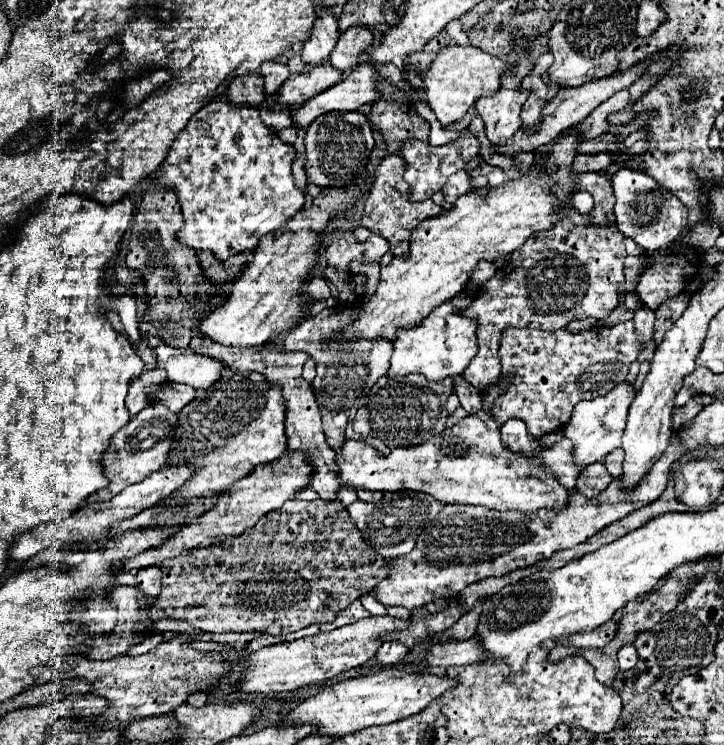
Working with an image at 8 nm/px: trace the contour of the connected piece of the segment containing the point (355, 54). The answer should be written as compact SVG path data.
M350 26L348 30L344 30L338 38L336 48L332 50L328 62L344 72L348 68L354 68L360 62L360 54L374 42L372 30L368 26Z

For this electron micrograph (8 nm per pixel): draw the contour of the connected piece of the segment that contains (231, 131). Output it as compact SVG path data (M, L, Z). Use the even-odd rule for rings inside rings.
M210 102L192 116L188 126L176 136L166 160L161 164L154 181L160 186L172 186L184 214L184 226L176 234L178 240L194 250L210 250L216 260L224 262L238 252L254 252L260 238L266 234L282 234L284 226L304 206L304 194L296 188L290 166L294 160L294 146L278 138L278 134L264 126L258 108L230 102Z

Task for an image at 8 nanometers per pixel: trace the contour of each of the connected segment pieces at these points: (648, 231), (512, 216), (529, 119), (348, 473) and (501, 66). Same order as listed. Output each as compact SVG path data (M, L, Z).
M620 168L612 174L610 180L616 196L616 226L624 236L632 238L640 248L648 252L672 246L678 240L682 230L688 226L688 208L680 202L680 198L676 198L670 190L640 170Z
M570 134L566 138L562 138L560 142L554 144L554 148L550 150L550 158L546 162L546 168L538 168L532 166L530 172L522 174L522 178L518 180L506 180L502 186L498 188L490 188L490 196L486 202L478 200L476 194L466 194L462 198L458 198L458 202L454 204L452 210L436 216L436 218L428 218L426 222L422 222L414 234L412 234L412 242L410 242L410 252L408 258L392 258L388 266L382 268L382 276L376 288L376 294L372 294L372 298L364 296L362 302L358 300L356 308L358 308L358 318L354 318L344 330L342 334L348 338L366 338L366 340L376 340L376 338L394 338L394 332L398 326L410 328L420 324L420 320L424 320L436 306L440 306L442 302L454 298L464 284L468 282L472 270L476 268L478 260L496 260L502 256L508 256L510 252L518 250L524 240L536 232L548 230L554 222L556 222L556 210L554 210L554 196L552 196L552 186L556 184L556 196L560 200L566 200L566 206L572 206L572 202L568 202L570 194L572 194L572 186L576 180L576 174L570 172L572 160L576 156L576 142L578 136Z
M536 94L528 96L528 100L522 106L522 114L520 114L520 118L522 118L522 130L528 130L528 132L538 130L544 106L546 106L546 102L540 102L540 98L536 98Z
M480 410L472 416L466 416L456 426L446 428L442 434L436 434L424 444L410 448L394 448L388 456L378 456L378 452L362 440L346 440L336 456L336 464L340 470L338 478L342 486L364 488L364 490L390 490L390 492L422 490L432 494L436 500L444 504L480 504L486 508L494 508L498 512L506 510L522 514L536 514L538 510L560 512L564 510L564 506L568 506L570 498L570 492L560 482L556 482L556 478L552 478L552 474L544 470L544 466L532 462L526 456L514 454L502 446L500 428L496 424L496 418L492 418L488 410Z
M442 46L436 60L422 74L426 102L436 112L442 126L458 122L480 96L496 94L500 88L500 74L510 68L512 64L476 50L476 46Z

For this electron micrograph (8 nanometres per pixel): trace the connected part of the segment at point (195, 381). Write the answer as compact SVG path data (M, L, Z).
M160 344L154 348L156 366L168 372L170 382L188 384L192 388L210 388L222 370L222 362L210 356L196 354L192 350L172 348L168 344Z

